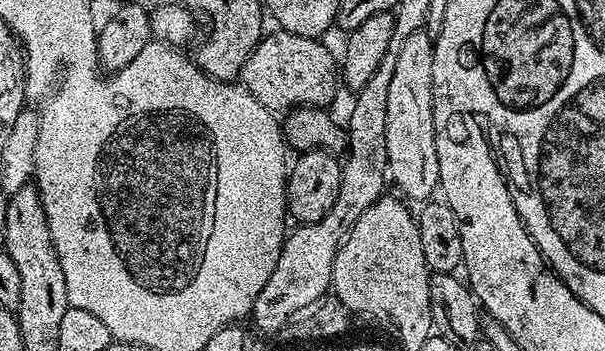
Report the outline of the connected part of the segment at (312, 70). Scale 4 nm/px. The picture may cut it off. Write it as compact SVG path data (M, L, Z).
M281 28L275 31L275 34L267 33L252 48L242 66L241 85L272 112L289 112L299 106L329 107L334 89L340 86L340 70L325 41L296 36Z

